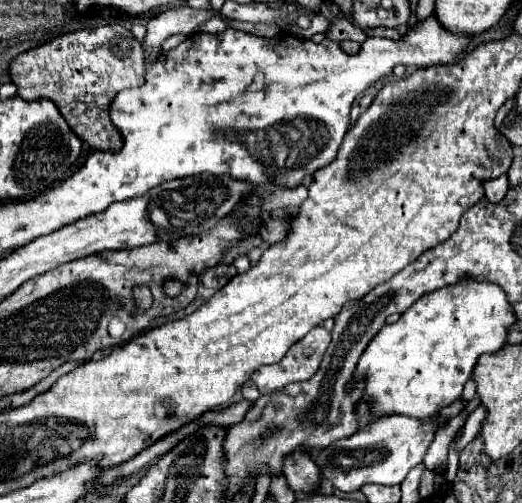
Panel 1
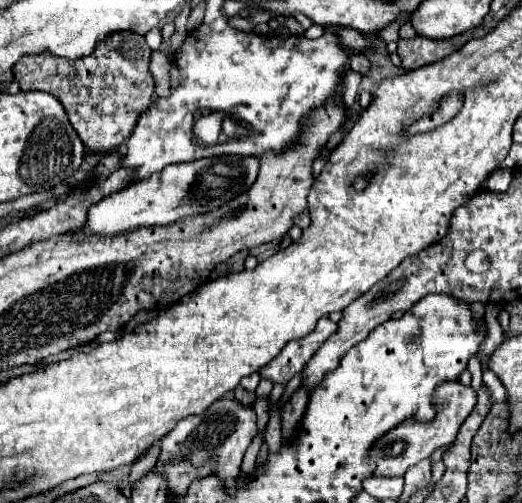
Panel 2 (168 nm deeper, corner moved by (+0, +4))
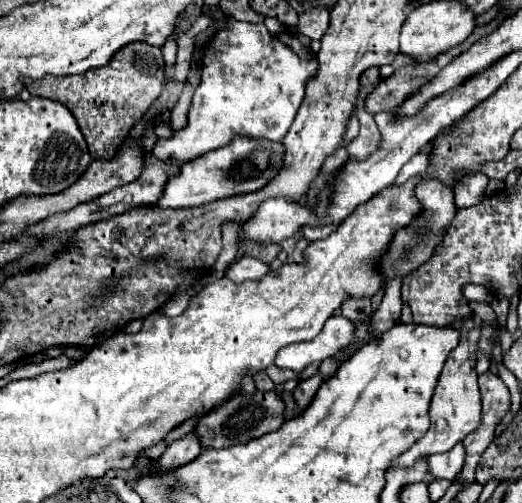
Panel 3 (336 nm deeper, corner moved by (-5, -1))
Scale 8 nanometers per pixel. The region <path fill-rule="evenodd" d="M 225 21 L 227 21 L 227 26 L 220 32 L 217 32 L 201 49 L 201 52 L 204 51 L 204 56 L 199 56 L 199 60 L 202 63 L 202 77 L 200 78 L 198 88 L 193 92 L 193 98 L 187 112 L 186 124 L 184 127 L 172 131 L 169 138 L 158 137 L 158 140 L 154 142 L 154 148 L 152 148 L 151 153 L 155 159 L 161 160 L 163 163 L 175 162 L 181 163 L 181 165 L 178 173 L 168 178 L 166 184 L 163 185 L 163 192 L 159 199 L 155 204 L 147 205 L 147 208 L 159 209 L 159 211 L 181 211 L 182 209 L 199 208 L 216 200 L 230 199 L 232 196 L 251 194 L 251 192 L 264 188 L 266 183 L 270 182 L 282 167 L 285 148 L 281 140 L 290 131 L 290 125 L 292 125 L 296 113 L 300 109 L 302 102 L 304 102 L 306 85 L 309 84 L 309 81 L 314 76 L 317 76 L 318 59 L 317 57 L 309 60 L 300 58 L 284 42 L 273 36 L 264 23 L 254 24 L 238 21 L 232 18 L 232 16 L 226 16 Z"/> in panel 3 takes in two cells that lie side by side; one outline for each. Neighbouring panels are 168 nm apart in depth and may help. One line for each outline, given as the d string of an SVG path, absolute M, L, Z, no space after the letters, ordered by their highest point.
M226 16L225 21L227 21L227 26L220 30L220 32L217 32L201 49L201 52L204 51L204 56L199 56L199 60L202 63L202 77L200 78L198 88L193 92L193 98L187 112L186 124L178 130L172 131L169 138L158 137L158 140L154 142L154 148L152 148L151 153L154 155L155 159L161 160L163 163L186 163L190 160L197 159L198 156L206 155L214 150L218 150L218 148L231 145L235 139L269 140L274 143L280 142L283 140L284 136L286 136L286 133L290 131L290 125L292 125L296 113L300 109L302 102L304 102L306 85L309 84L309 81L313 79L314 76L317 76L319 67L317 57L309 60L300 58L300 56L295 54L284 42L281 42L277 37L273 36L264 23L254 24L251 22L238 21L232 18L232 16Z
M235 139L231 145L218 148L195 160L181 163L178 173L168 178L155 204L147 208L159 211L181 211L199 208L216 200L230 199L256 192L266 186L282 167L285 148L282 142L269 140Z

